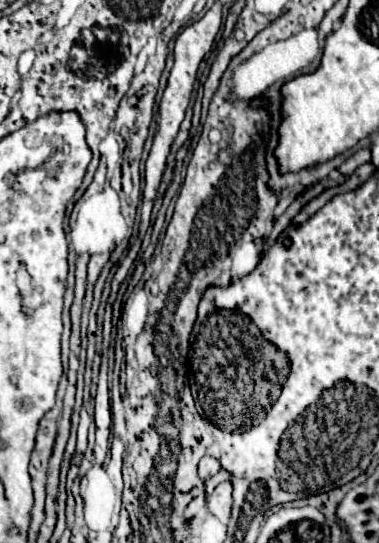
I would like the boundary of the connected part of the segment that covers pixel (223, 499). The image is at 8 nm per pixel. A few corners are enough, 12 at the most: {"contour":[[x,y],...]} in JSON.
{"contour":[[222,482],[208,498],[208,510],[226,524],[232,484]]}

